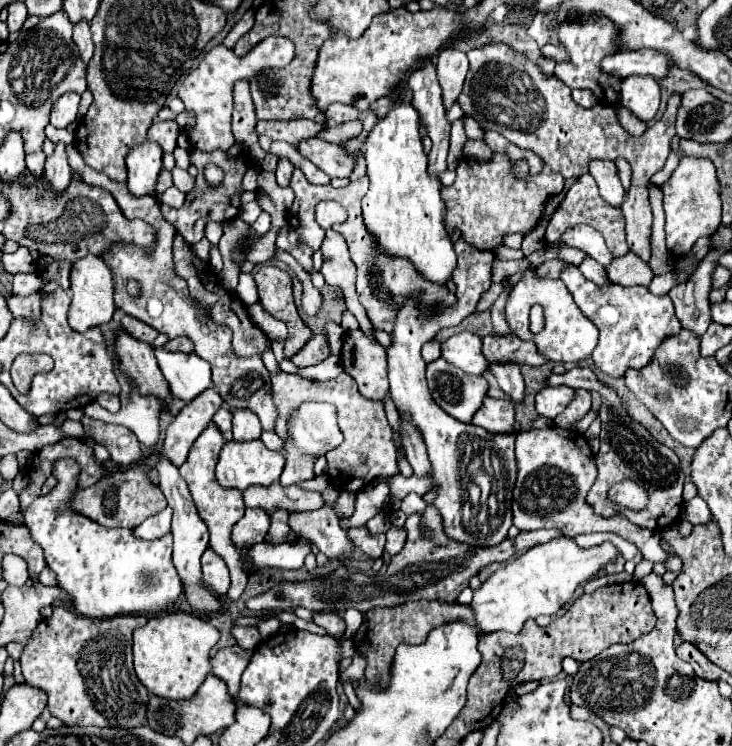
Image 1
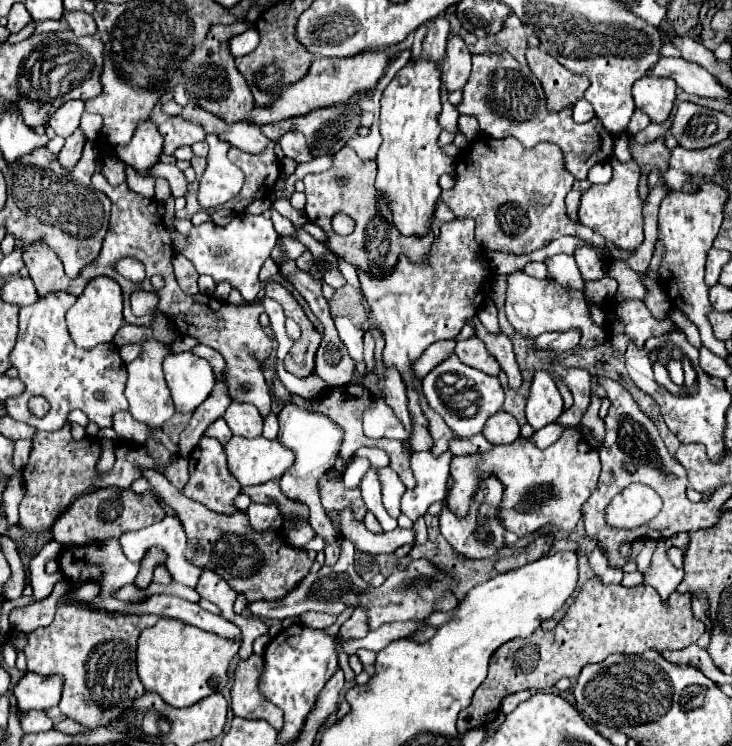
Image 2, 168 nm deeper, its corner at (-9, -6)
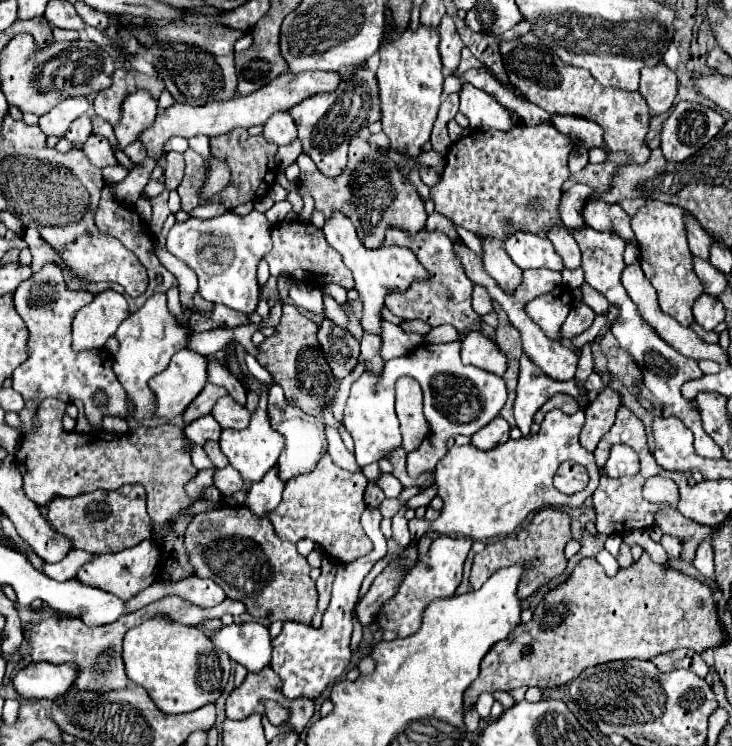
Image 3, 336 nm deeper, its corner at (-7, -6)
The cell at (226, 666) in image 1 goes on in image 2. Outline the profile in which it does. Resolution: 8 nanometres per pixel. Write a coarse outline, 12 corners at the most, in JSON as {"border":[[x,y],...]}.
{"border":[[251,654],[233,672],[231,710],[283,726],[283,712],[257,688],[263,658]]}

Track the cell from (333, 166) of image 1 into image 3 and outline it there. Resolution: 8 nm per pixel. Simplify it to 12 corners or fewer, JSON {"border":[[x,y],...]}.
{"border":[[275,112],[263,136],[277,146],[291,144],[297,128],[291,114]]}

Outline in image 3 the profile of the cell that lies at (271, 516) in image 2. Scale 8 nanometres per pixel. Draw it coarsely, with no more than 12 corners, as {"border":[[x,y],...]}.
{"border":[[271,468],[259,484],[251,484],[247,506],[267,516],[281,500],[283,480]]}

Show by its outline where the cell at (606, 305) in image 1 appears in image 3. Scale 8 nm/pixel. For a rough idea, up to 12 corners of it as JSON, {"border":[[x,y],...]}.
{"border":[[531,232],[503,242],[519,268],[563,270],[553,244]]}

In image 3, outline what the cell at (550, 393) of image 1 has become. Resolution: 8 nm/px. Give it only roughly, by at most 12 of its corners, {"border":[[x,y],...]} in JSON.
{"border":[[521,356],[513,416],[523,436],[535,412],[575,380],[551,380]]}

